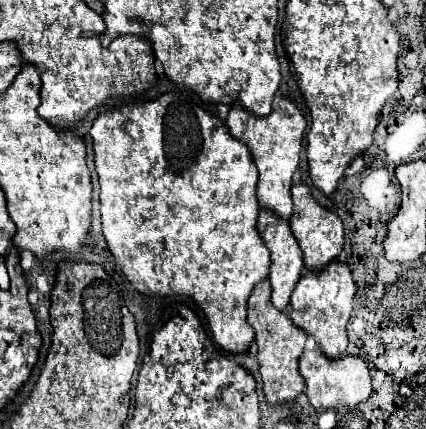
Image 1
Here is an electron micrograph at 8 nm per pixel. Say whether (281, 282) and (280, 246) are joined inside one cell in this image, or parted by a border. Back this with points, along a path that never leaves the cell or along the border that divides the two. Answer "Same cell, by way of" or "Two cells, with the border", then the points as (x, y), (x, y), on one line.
Same cell, by way of (280, 264)

